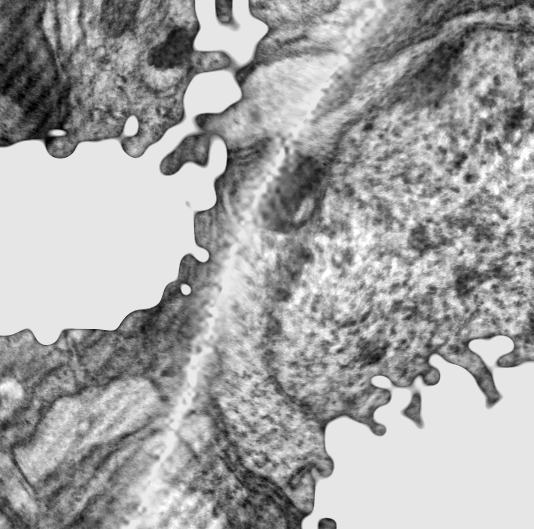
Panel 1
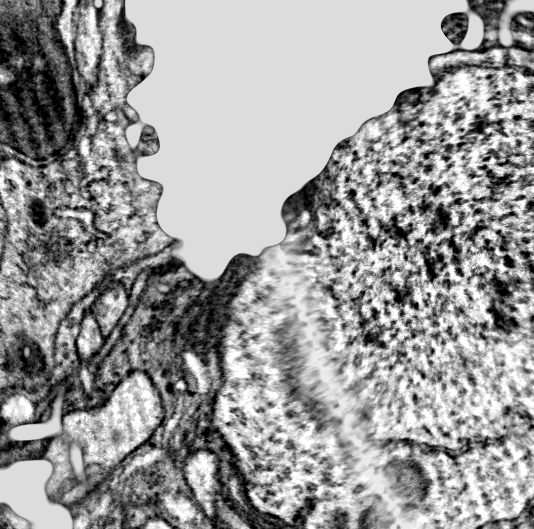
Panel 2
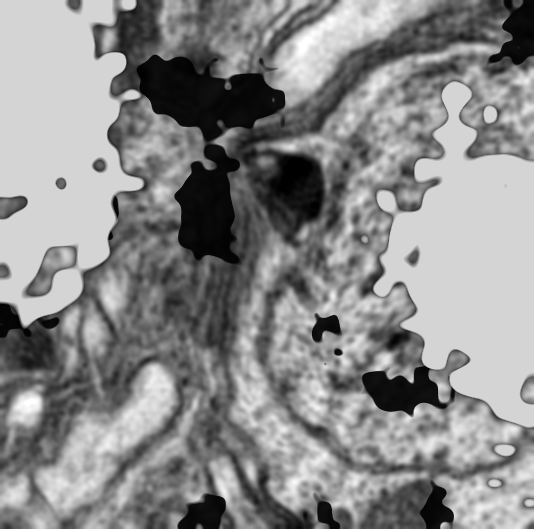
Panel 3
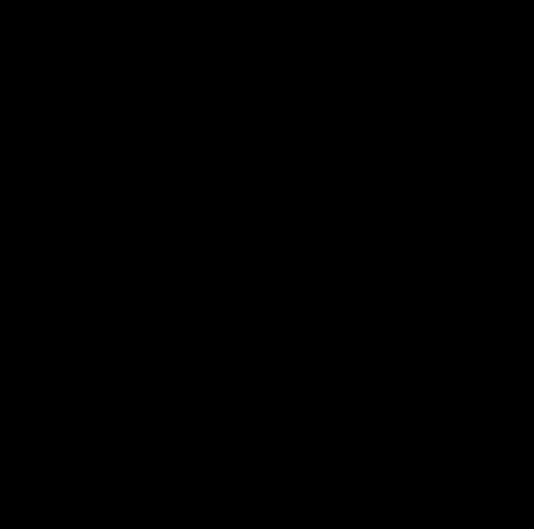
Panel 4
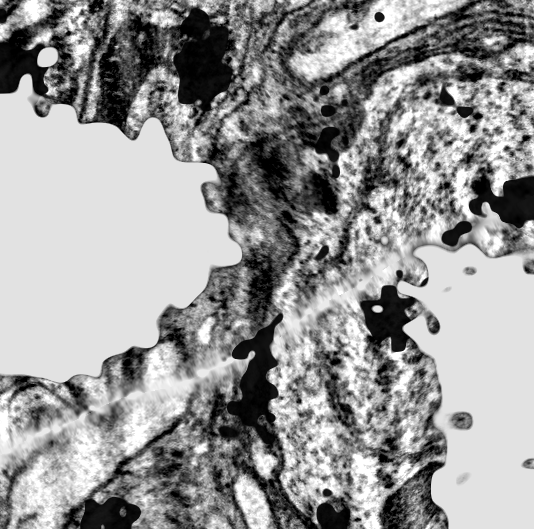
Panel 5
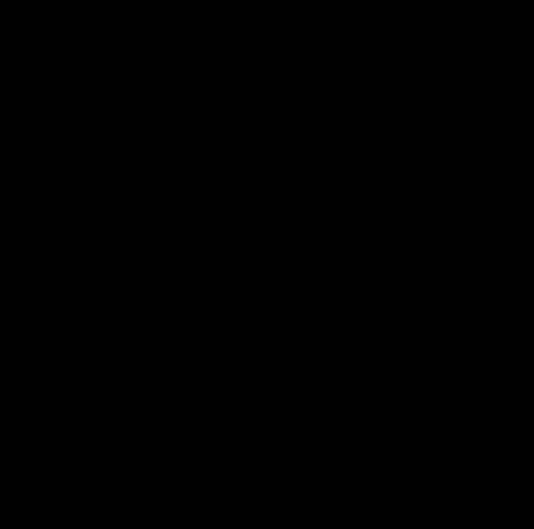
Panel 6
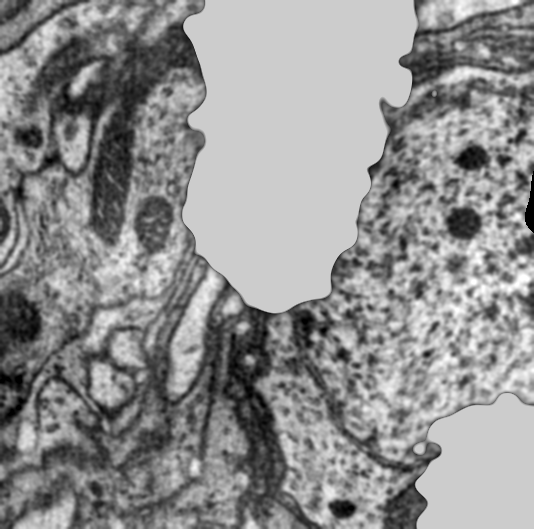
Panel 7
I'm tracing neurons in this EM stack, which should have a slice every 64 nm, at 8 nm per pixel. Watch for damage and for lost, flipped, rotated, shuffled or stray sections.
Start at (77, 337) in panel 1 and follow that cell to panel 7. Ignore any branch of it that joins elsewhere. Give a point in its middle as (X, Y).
(112, 388)

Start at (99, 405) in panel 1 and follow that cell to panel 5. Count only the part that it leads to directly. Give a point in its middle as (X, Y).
(42, 494)

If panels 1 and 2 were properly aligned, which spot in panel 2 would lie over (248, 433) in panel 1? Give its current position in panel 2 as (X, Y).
(251, 461)

